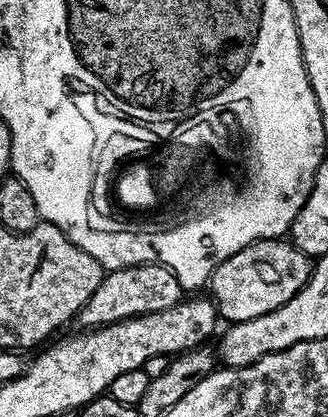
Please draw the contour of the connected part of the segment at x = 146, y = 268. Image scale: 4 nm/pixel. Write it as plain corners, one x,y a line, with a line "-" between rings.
147,262
141,266
127,266
121,270
109,270
98,284
94,296
86,300
86,304
78,315
81,327
95,328
109,326
127,318
137,318
143,314
162,312
166,308
174,308
182,300
182,291
178,284
178,276
170,268
159,266
157,262

